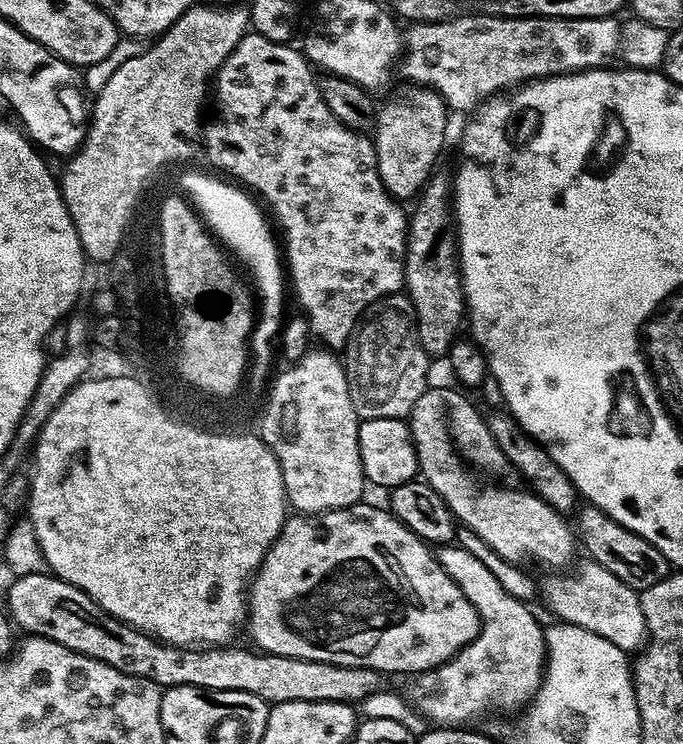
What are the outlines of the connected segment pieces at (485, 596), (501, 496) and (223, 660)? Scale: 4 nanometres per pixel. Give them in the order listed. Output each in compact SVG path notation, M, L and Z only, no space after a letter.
M455 542L445 544L435 549L436 561L458 582L458 590L470 598L470 606L480 615L480 629L478 634L462 650L454 653L445 664L432 668L429 672L421 672L412 684L411 707L429 725L442 728L468 726L471 720L484 716L487 712L512 712L523 709L532 699L544 680L546 671L546 653L544 650L544 628L536 621L529 605L523 600L512 597L502 588L498 579L486 570L485 564L478 562L468 550L459 547Z
M428 387L422 398L414 402L414 410L406 418L420 463L419 475L430 486L434 486L438 494L442 494L446 506L450 506L457 521L473 531L478 538L482 538L482 542L486 542L502 559L519 566L527 565L529 560L540 568L548 568L544 570L567 569L573 563L572 555L578 552L578 540L574 535L573 525L564 521L567 520L565 513L542 502L542 498L538 498L538 494L534 494L524 483L506 454L498 450L498 442L494 442L490 434L487 419L483 415L480 417L479 410L464 397L467 395L463 391L452 388Z
M48 572L38 574L26 574L15 577L13 584L8 588L8 605L6 611L11 623L17 629L25 628L25 633L42 638L50 638L78 654L86 654L98 662L106 662L106 666L114 666L114 670L122 670L131 676L146 678L150 682L159 684L161 689L174 686L194 686L195 688L209 688L210 690L238 690L249 692L258 698L268 701L269 705L282 702L342 702L352 704L363 702L366 697L381 691L381 673L369 668L351 668L350 666L338 666L327 664L317 660L303 660L302 658L290 658L289 656L269 656L268 653L259 650L247 652L237 646L225 646L223 648L176 648L173 644L164 644L154 636L124 624L118 618L114 618L102 606L95 604L90 597L78 586L70 582L60 580Z

